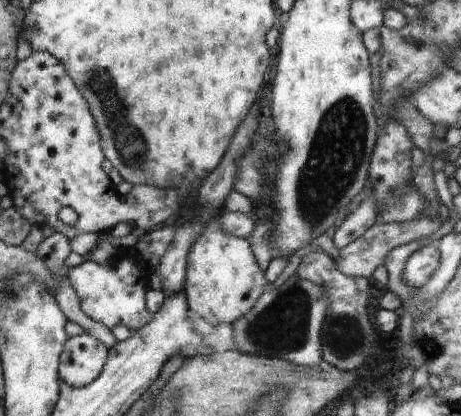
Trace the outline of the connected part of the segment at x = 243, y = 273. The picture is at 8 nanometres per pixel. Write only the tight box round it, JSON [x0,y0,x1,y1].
[185,215,269,325]

